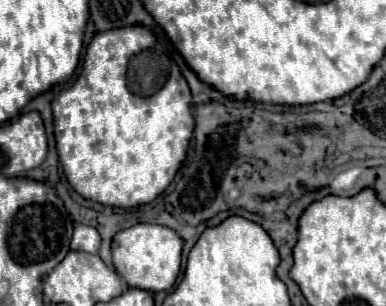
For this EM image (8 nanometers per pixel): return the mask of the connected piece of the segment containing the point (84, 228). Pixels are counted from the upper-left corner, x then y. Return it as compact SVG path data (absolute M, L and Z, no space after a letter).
M75 225L75 233L71 239L71 249L73 251L83 251L83 253L97 253L101 245L99 231L89 225Z

